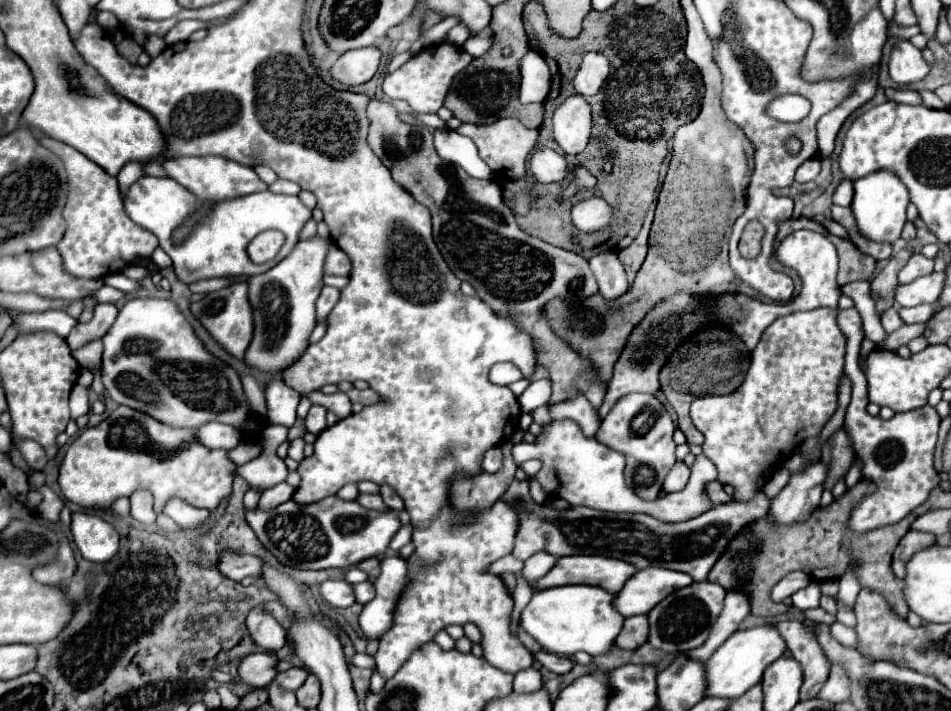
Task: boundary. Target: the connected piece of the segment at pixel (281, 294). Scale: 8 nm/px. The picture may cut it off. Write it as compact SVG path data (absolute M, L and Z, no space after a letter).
M319 234L309 240L299 240L291 250L291 254L283 258L277 266L273 266L265 274L249 278L249 300L255 312L255 334L245 354L247 364L257 366L265 372L281 372L305 352L305 348L309 346L307 338L315 328L315 300L323 288L323 262L325 262L325 252L329 252L329 248L331 240L321 238Z

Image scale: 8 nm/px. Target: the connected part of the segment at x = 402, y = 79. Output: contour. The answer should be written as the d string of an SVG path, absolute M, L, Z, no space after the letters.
M449 42L433 44L431 48L425 48L419 54L415 54L409 62L405 62L395 72L387 74L385 80L383 80L383 92L389 98L405 100L409 106L413 106L415 114L435 114L443 106L443 102L445 102L445 96L449 94L453 78L471 60L473 58L463 48L459 48L455 44L449 44Z

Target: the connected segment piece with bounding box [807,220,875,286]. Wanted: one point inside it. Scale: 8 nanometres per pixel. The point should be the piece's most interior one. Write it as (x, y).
(853, 265)

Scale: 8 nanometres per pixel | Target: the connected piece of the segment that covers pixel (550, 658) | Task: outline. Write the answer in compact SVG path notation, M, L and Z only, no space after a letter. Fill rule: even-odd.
M545 650L535 652L533 658L535 658L541 666L549 668L549 670L555 672L555 674L567 674L567 672L573 668L573 662L571 662L569 658L563 658L563 656L557 656L557 654L549 654L549 652L545 652Z

